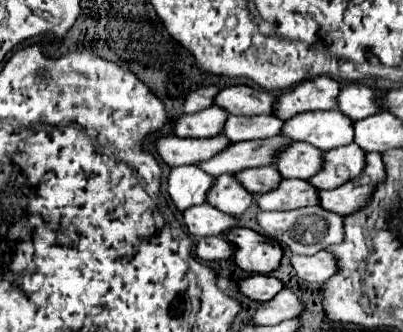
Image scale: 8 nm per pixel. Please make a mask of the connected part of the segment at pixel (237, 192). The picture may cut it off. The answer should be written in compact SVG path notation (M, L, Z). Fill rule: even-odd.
M223 174L207 192L207 204L231 216L241 216L253 204L253 194L245 192L245 186L237 182L235 174Z

